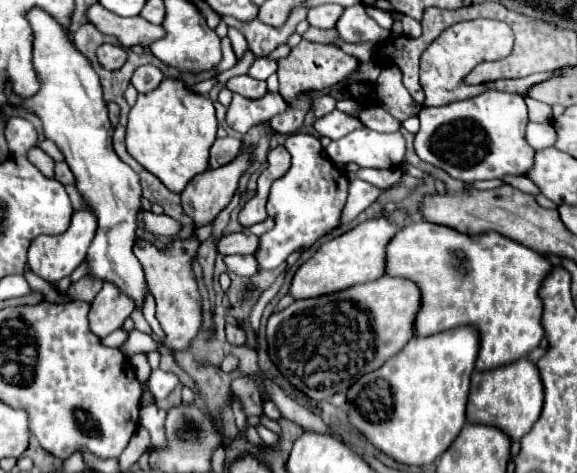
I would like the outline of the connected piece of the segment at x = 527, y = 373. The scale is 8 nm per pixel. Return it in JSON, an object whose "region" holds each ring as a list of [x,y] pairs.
{"region":[[[528,357],[498,369],[472,373],[472,391],[466,411],[470,423],[484,423],[494,427],[498,425],[504,433],[508,433],[514,441],[518,441],[532,429],[532,425],[542,413],[542,405],[544,405],[544,385],[540,379],[540,371],[536,365],[532,365]]]}

